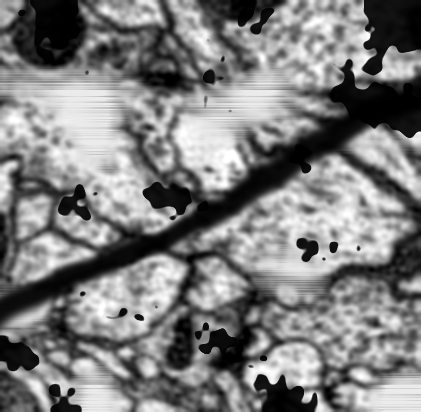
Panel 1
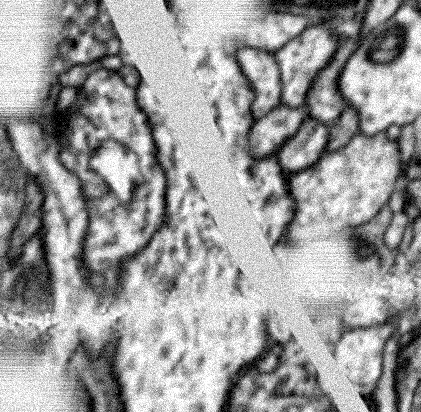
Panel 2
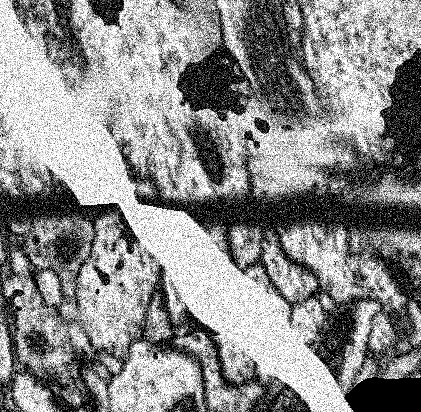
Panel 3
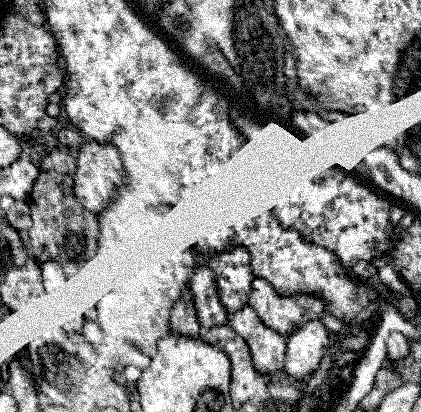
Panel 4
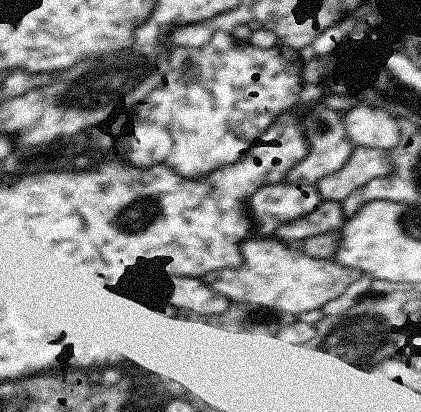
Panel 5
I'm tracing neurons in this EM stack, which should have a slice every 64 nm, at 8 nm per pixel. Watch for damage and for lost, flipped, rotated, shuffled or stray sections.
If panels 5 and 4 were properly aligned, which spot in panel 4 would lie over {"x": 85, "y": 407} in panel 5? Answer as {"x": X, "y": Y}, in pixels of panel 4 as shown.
{"x": 18, "y": 90}

